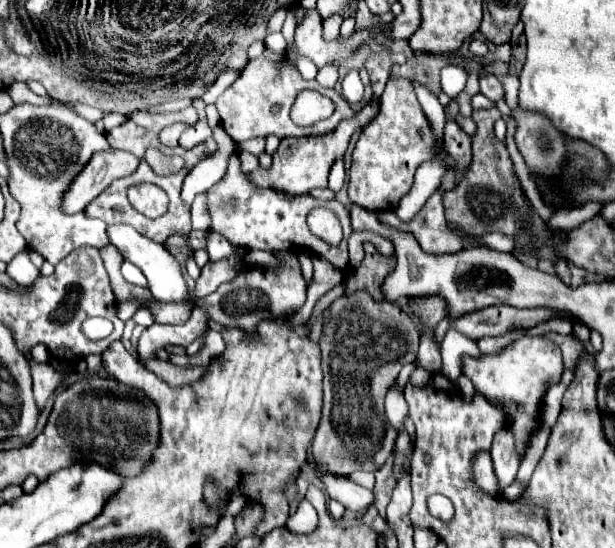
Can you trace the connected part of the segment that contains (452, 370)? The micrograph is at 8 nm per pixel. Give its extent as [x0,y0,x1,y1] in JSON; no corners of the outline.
[441,328,483,382]

